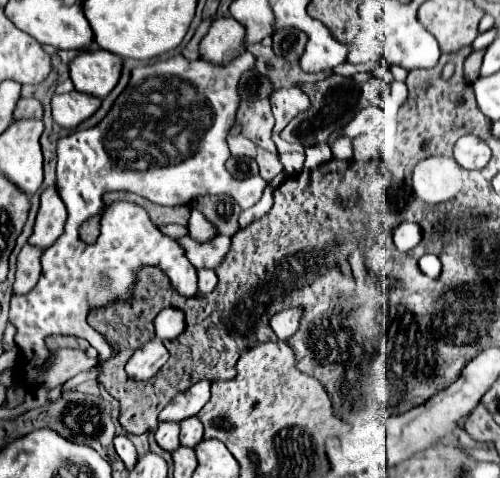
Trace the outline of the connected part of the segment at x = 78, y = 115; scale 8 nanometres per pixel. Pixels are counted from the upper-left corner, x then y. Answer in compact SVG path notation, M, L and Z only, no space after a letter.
M72 90L68 94L54 94L52 118L62 128L76 128L100 108L100 98Z

